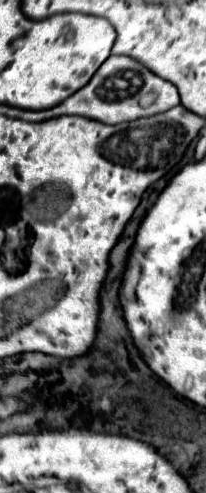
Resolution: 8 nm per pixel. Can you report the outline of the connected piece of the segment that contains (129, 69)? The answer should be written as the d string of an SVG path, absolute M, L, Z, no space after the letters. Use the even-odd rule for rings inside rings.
M110 55L102 63L102 67L94 73L94 77L88 81L88 85L84 85L80 91L76 91L74 95L70 95L66 101L62 101L60 105L56 105L52 109L26 111L26 115L22 115L22 119L24 121L46 121L46 119L62 117L62 115L80 115L80 117L88 117L88 119L94 119L94 121L100 121L106 125L118 125L118 123L136 121L142 117L152 117L152 115L164 113L176 105L180 105L180 95L178 95L178 89L170 81L160 79L158 75L148 71L142 63L138 63L132 57ZM150 93L156 95L156 101L150 103L148 107L144 107L142 101Z

